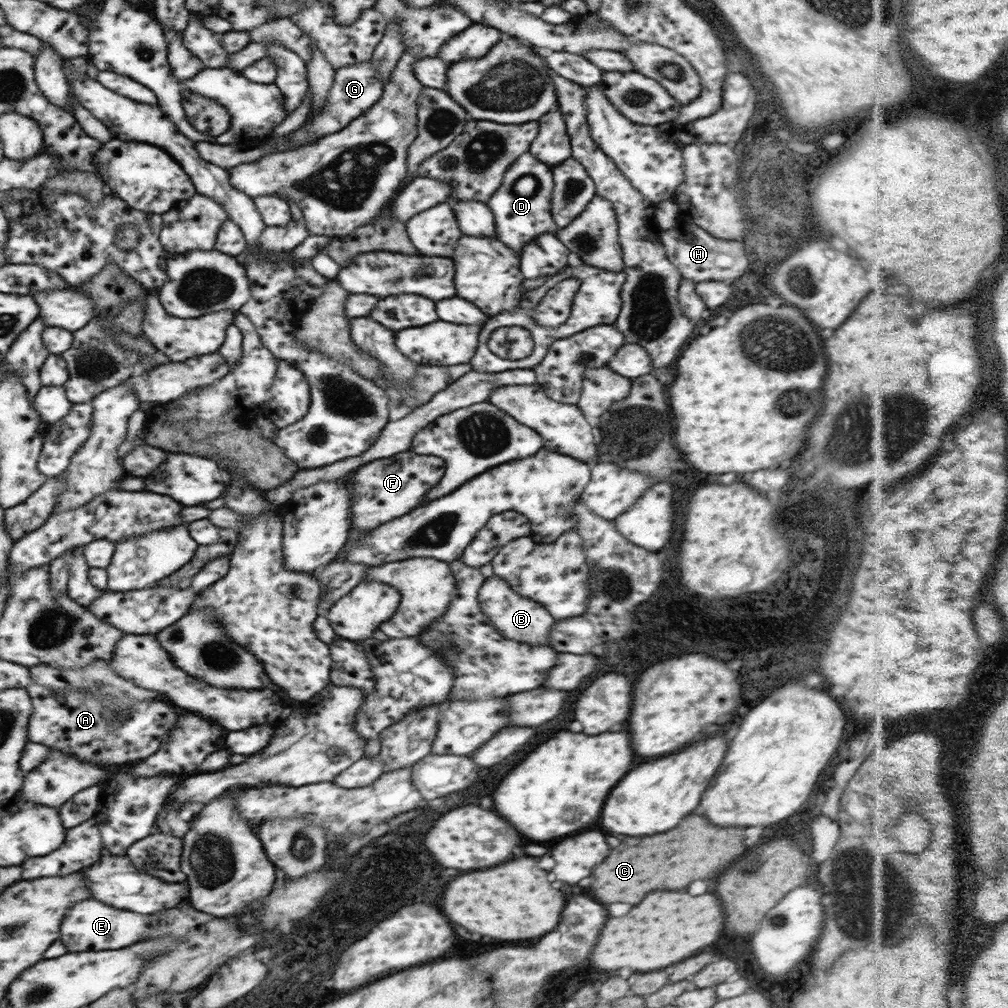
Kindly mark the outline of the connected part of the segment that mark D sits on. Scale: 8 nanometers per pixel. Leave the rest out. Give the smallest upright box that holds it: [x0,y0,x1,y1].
[487,152,559,252]

